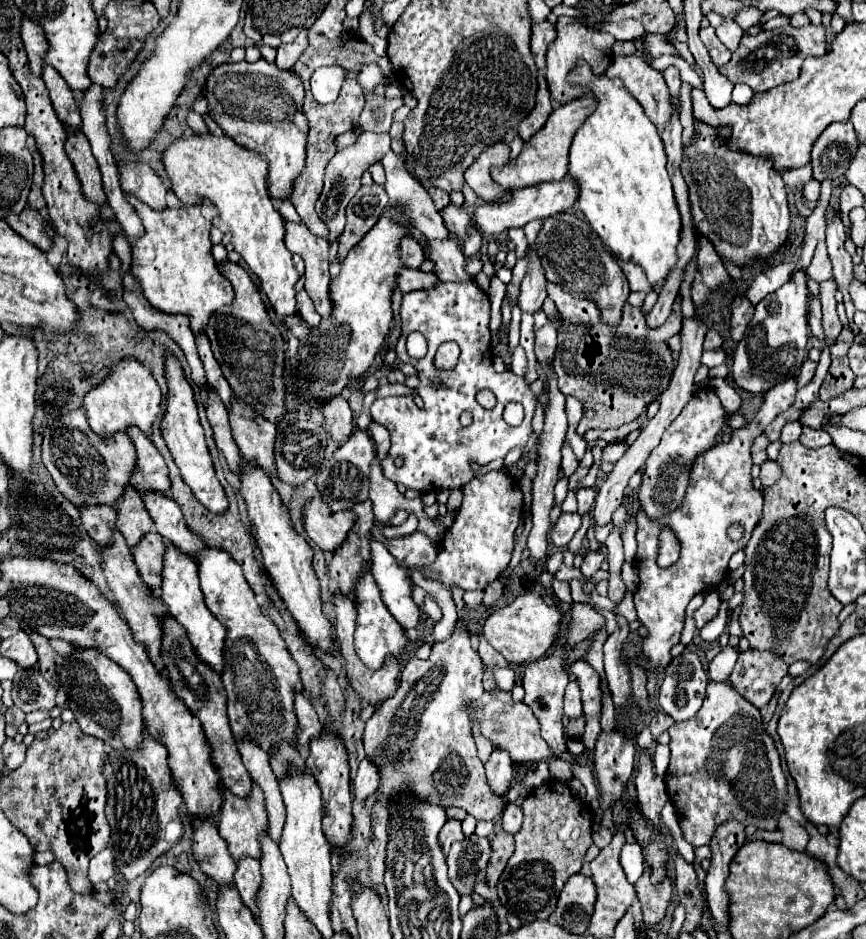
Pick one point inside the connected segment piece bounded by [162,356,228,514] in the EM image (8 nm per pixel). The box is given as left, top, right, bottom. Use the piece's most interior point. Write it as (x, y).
(181, 429)

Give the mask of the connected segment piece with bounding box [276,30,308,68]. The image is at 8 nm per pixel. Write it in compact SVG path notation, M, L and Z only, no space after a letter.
M302 30L302 32L296 36L294 42L284 44L284 46L278 46L276 64L278 64L280 68L292 68L306 46L308 46L308 30Z

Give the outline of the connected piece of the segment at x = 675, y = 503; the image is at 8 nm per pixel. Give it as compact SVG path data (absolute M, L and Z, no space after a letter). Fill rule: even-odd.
M706 386L706 388L700 388L690 398L690 402L684 406L680 416L668 426L668 430L662 436L662 442L652 450L652 454L648 456L644 464L646 468L642 476L642 486L638 488L640 506L650 520L656 520L664 514L672 514L680 506L680 502L684 500L686 488L690 484L690 472L692 472L694 460L706 450L710 450L712 446L716 446L718 436L728 422L728 416L730 414L724 410L714 388ZM710 390L712 390L712 398L710 398Z

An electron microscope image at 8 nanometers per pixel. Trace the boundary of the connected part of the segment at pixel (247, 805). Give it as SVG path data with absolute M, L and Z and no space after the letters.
M252 784L252 794L248 798L236 798L230 790L224 790L224 804L218 816L218 830L220 830L220 836L226 840L234 860L248 858L248 856L254 860L260 860L262 848L260 848L258 836L268 830L268 814L264 804L264 792L260 790L260 786Z

